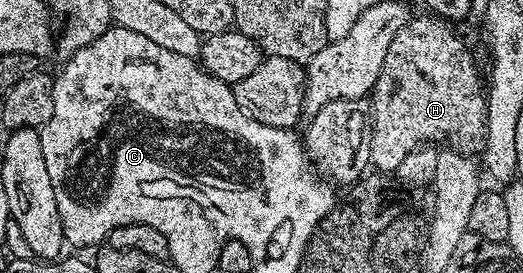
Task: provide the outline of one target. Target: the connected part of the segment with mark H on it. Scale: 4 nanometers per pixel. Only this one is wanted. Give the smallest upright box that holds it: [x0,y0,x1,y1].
[371,16,488,172]

